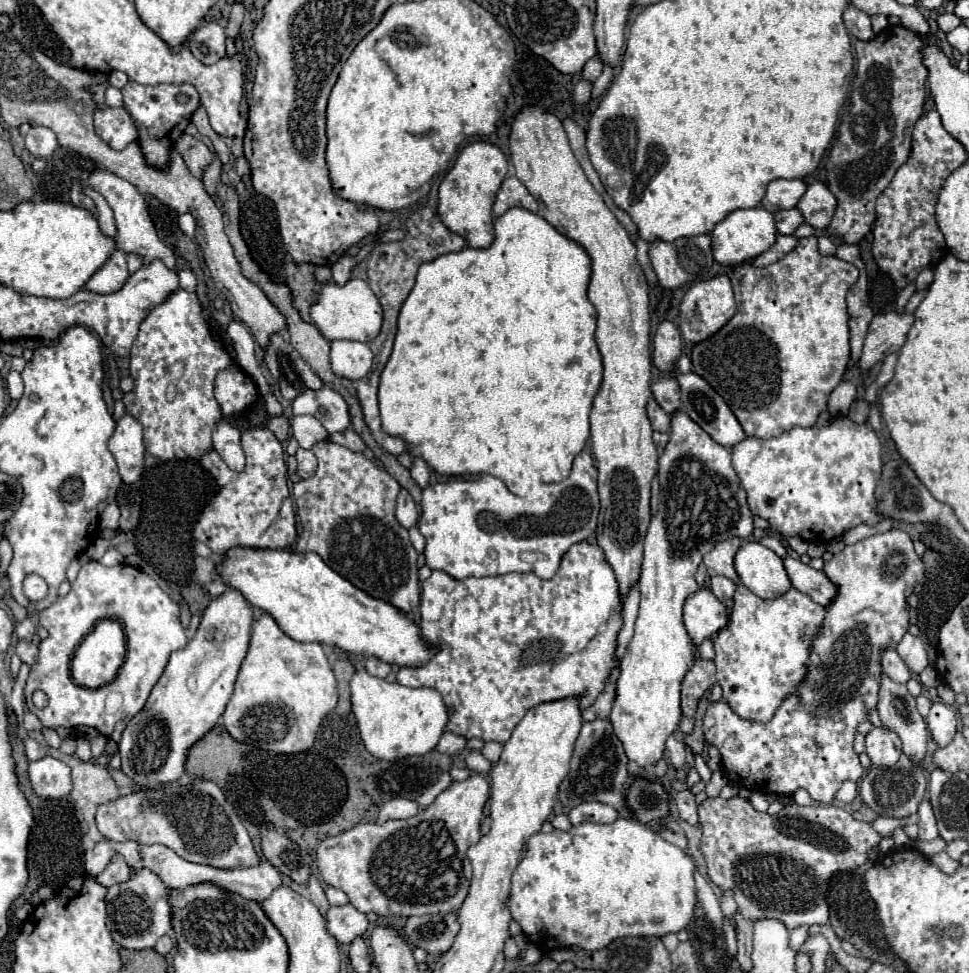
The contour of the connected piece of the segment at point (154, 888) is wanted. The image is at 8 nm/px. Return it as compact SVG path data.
M149 869L131 873L131 879L127 883L109 887L105 903L107 903L107 927L123 949L155 947L157 939L171 931L169 889Z

